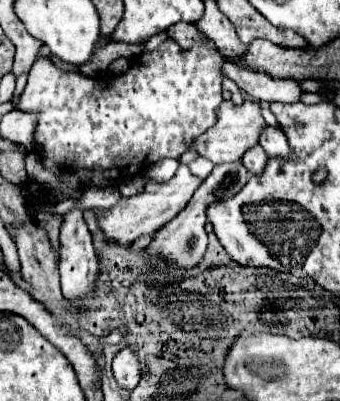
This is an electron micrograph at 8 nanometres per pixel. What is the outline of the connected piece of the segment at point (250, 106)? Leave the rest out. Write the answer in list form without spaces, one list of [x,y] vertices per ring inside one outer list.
[[[245,99],[241,105],[235,105],[233,101],[223,101],[217,109],[217,123],[209,127],[205,133],[201,133],[197,139],[193,139],[191,149],[195,149],[201,157],[207,157],[215,165],[241,161],[243,151],[259,143],[259,133],[263,127],[265,127],[265,121],[261,117],[261,107],[257,101]]]

